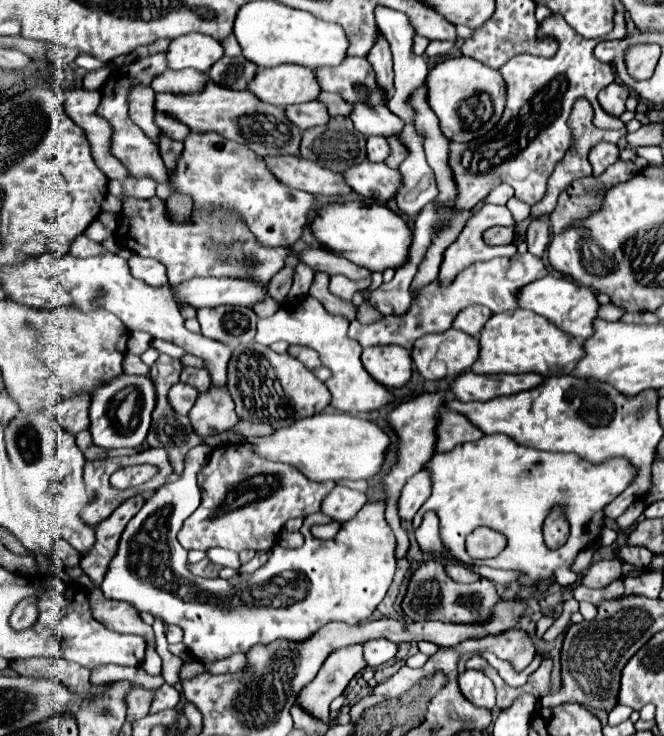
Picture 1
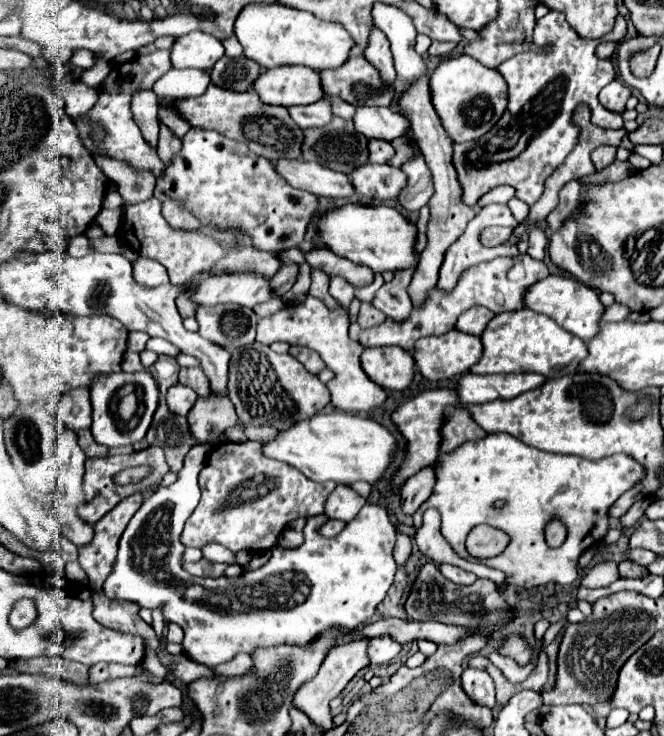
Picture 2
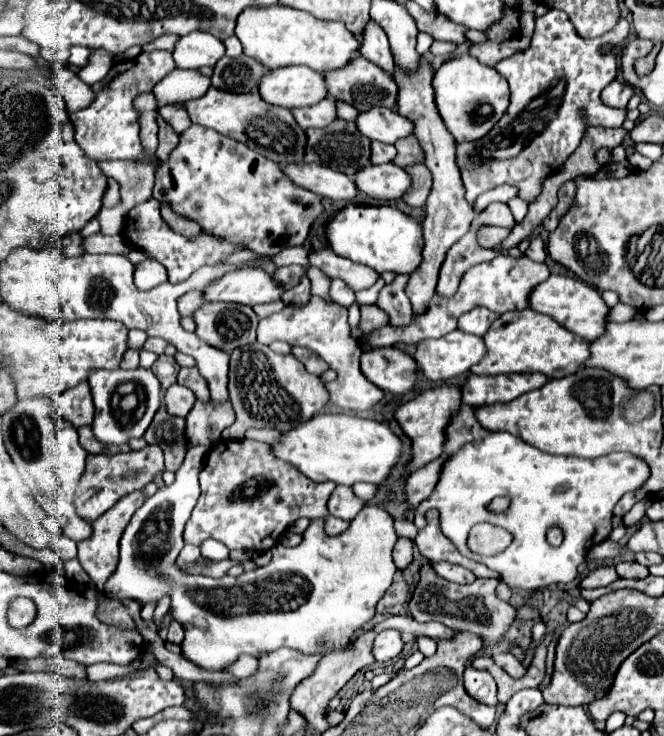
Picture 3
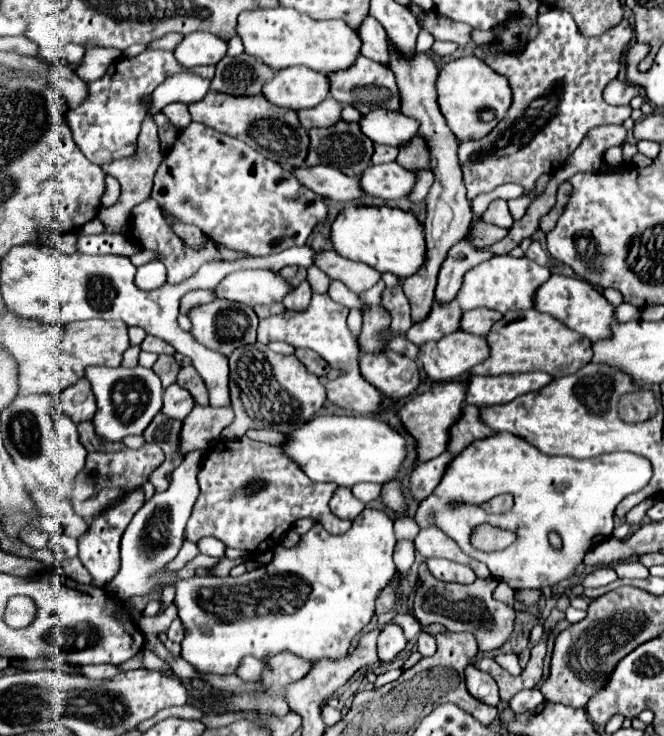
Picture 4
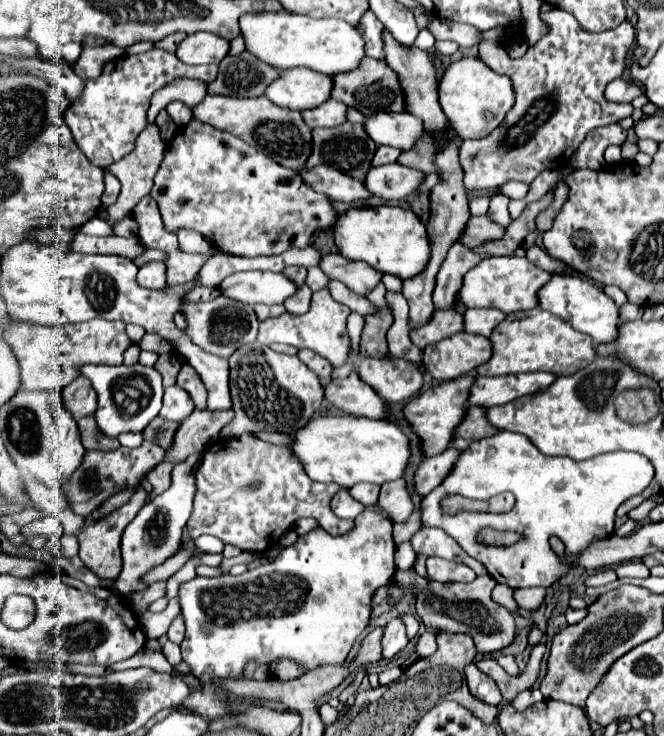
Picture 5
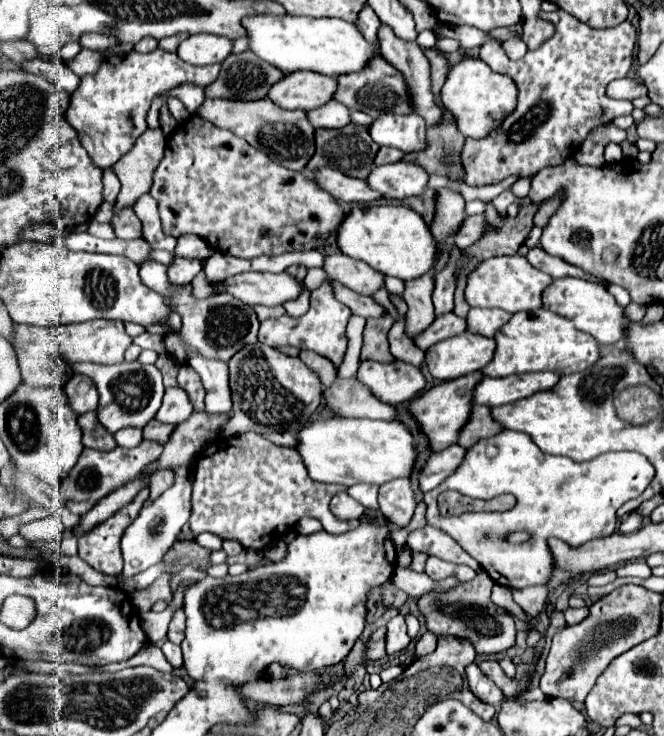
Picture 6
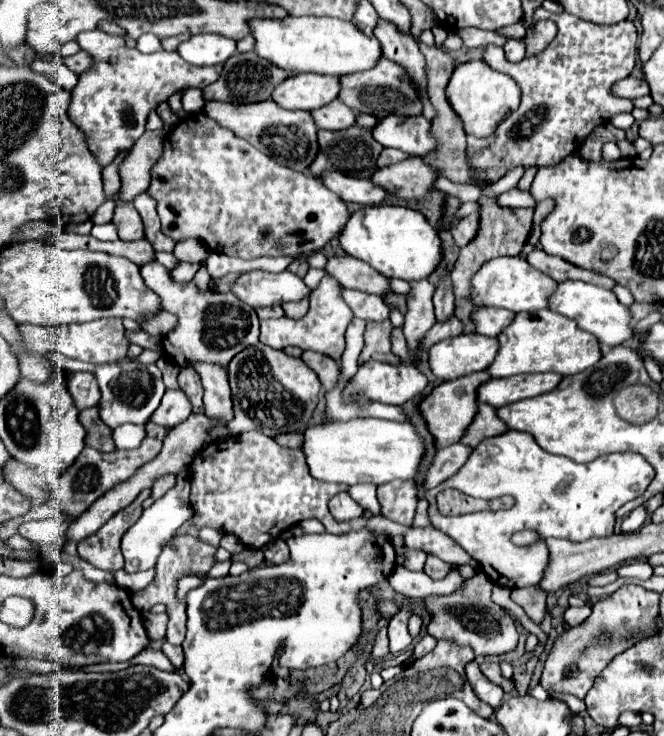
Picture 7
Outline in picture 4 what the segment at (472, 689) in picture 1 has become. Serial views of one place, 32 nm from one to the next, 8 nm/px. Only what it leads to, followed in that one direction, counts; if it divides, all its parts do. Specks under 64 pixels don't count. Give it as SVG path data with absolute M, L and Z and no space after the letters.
M472 664L466 668L466 688L476 700L480 700L484 704L490 704L490 706L500 704L498 686L496 686L494 678L490 674L474 668Z

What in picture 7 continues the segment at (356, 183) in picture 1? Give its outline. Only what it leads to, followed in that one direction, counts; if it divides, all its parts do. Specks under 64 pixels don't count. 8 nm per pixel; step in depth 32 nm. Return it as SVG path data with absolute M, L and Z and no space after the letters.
M410 156L402 162L376 168L370 176L378 188L384 188L388 194L396 198L422 198L428 190L432 190L432 182L436 180L436 170L426 166L418 156Z

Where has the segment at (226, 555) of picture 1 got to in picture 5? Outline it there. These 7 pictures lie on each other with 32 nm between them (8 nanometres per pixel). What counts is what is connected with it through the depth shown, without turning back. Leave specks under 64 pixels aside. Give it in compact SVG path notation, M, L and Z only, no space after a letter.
M200 536L194 544L206 554L222 554L222 550L224 550L224 542L214 536Z

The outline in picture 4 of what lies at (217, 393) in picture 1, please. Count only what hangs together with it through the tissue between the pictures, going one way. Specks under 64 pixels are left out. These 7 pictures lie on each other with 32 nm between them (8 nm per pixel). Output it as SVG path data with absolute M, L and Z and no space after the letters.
M196 404L190 416L184 418L184 428L180 434L182 454L188 454L194 448L208 448L212 442L218 440L220 432L228 424L232 424L232 420L234 420L232 406L212 408Z

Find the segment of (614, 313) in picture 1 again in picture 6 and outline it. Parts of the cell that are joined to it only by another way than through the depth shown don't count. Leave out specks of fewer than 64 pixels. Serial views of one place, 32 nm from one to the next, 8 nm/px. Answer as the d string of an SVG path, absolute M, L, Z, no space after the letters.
M628 304L628 306L624 308L624 314L628 316L630 322L642 320L642 316L646 314L646 306L640 306L640 304Z

